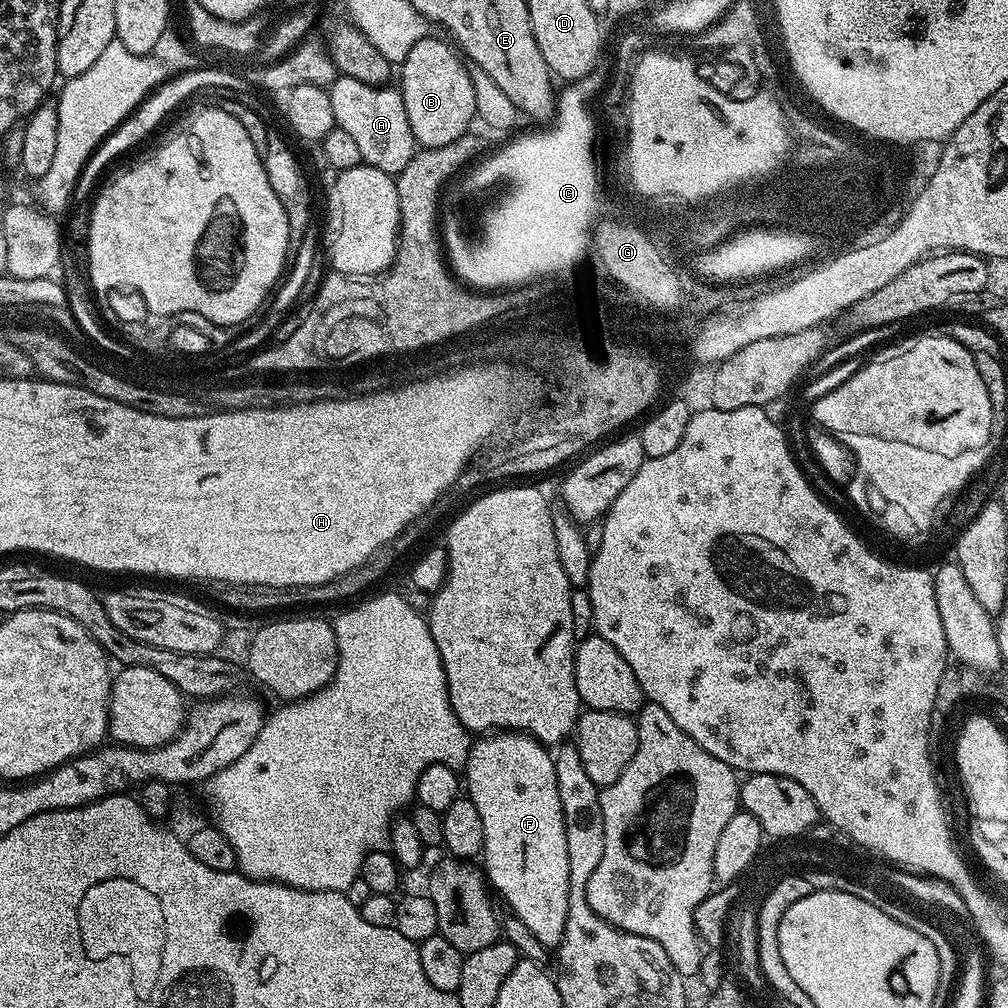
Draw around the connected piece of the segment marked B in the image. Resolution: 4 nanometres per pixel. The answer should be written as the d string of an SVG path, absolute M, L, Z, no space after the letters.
M429 34L414 42L398 68L398 87L406 106L406 118L410 118L410 130L420 148L437 148L454 142L454 138L465 135L471 129L468 127L472 120L477 119L469 65L447 39L435 40L434 36Z

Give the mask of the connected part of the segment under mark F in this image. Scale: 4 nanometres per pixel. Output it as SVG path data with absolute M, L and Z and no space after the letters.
M496 730L473 743L468 764L462 770L467 799L478 806L484 827L482 868L487 883L498 896L500 891L501 898L512 907L511 915L517 916L549 950L564 939L570 894L566 826L552 757L545 745L525 732Z

